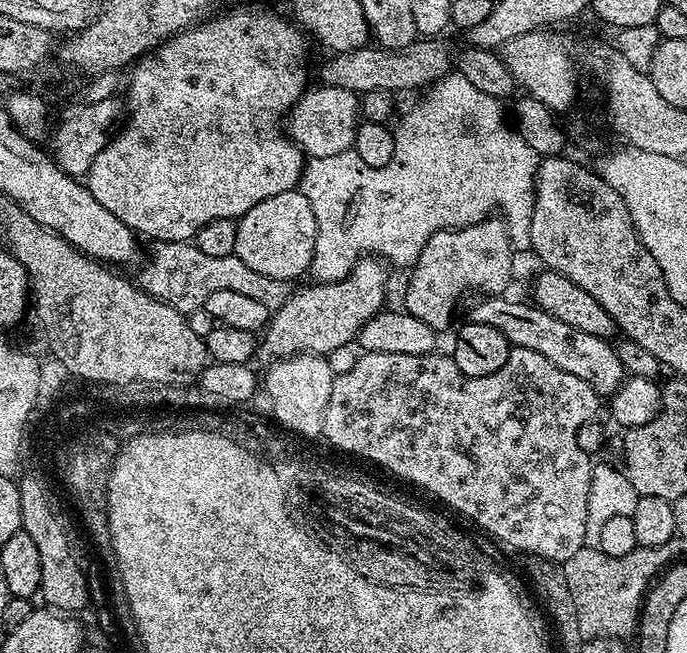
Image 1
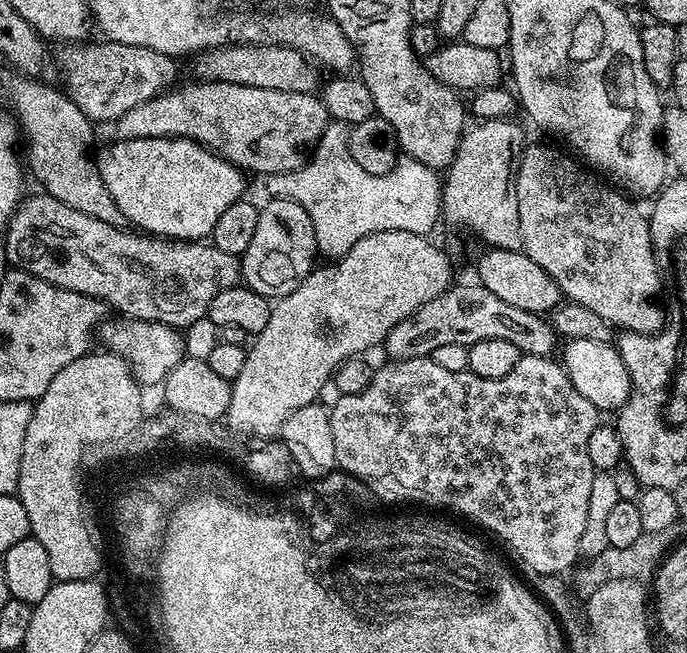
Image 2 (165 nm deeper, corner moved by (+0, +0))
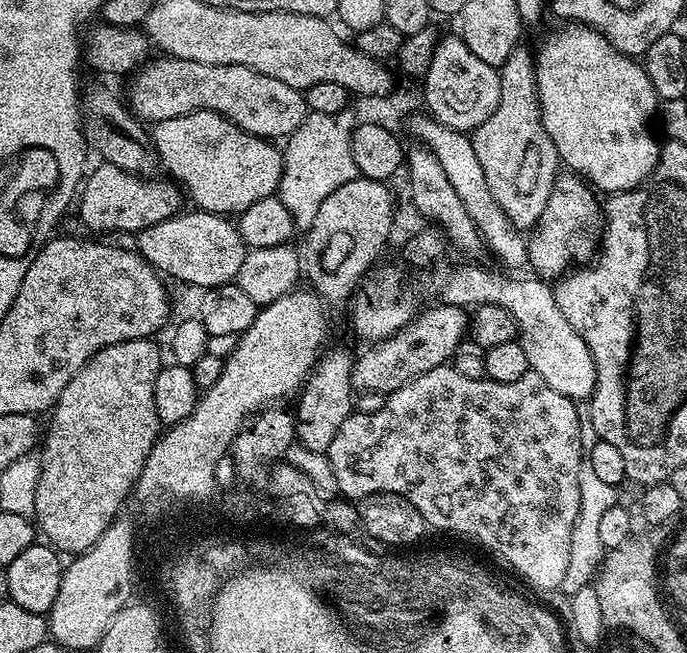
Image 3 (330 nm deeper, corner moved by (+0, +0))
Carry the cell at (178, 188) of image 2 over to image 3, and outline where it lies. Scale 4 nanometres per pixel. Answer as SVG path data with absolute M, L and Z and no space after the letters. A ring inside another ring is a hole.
M103 162L97 163L97 168L87 173L86 179L82 184L82 191L78 196L78 204L80 200L80 220L85 224L86 227L89 228L89 233L92 234L100 234L96 232L129 232L129 234L135 234L141 232L144 228L149 228L150 226L154 226L158 222L162 222L166 218L170 218L171 216L177 215L181 211L182 205L180 205L180 200L182 201L182 192L179 187L171 179L163 178L164 180L156 180L157 178L145 178L143 176L135 176L134 174L130 174L126 170L122 170L118 166L114 166L113 164L106 164Z

